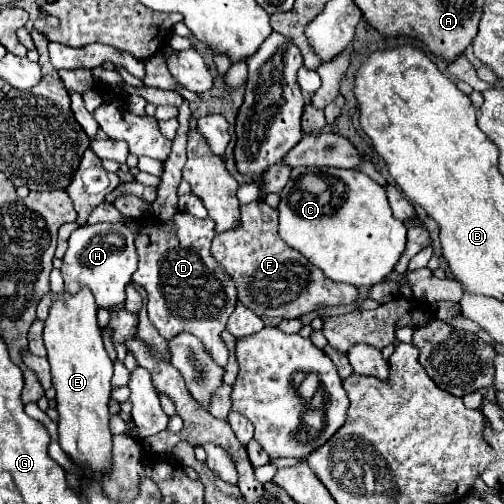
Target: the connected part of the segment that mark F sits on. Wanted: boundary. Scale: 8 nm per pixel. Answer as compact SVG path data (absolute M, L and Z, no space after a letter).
M262 199L240 205L240 223L212 239L212 257L230 273L238 289L238 301L260 317L298 319L318 307L350 305L358 299L358 289L328 281L304 255L290 249L278 237L278 211Z

